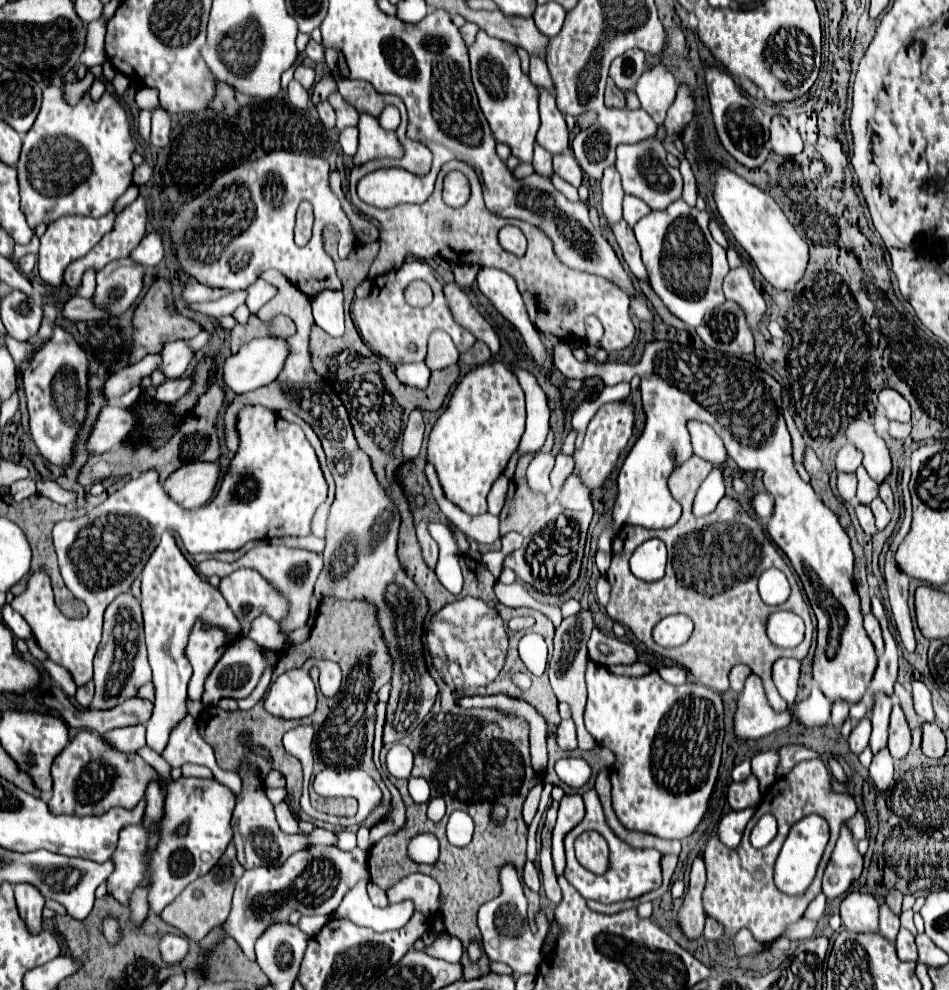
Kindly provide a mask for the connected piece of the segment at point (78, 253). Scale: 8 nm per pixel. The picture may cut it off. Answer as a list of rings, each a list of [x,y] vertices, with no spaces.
[[[111,210],[107,216],[101,218],[87,218],[87,216],[63,216],[61,220],[55,220],[47,226],[47,232],[41,236],[41,246],[39,246],[39,260],[37,260],[37,268],[39,268],[39,276],[43,278],[45,284],[53,286],[53,288],[61,288],[63,286],[63,272],[65,268],[71,264],[71,260],[79,260],[83,258],[87,252],[91,252],[91,248],[107,234],[111,232],[113,224],[115,224],[115,210]]]

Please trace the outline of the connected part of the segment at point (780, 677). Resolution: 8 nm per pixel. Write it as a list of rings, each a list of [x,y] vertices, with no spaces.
[[[779,658],[773,664],[773,680],[787,704],[793,704],[799,690],[799,676],[801,676],[801,662],[793,658]]]

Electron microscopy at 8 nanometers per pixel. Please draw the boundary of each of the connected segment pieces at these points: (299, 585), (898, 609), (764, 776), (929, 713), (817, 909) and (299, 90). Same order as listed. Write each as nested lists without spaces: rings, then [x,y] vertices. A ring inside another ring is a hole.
[[[259,544],[259,546],[251,548],[245,556],[241,556],[233,564],[227,564],[227,562],[221,562],[221,560],[215,560],[215,558],[209,558],[209,560],[205,560],[205,562],[199,564],[199,572],[205,578],[211,578],[215,574],[223,578],[223,576],[229,576],[231,572],[235,572],[239,568],[257,570],[263,578],[267,578],[277,590],[281,590],[289,598],[291,612],[289,612],[289,616],[285,620],[281,620],[281,626],[285,630],[295,630],[295,628],[305,626],[305,622],[309,618],[309,598],[311,598],[315,580],[317,580],[319,572],[323,570],[323,556],[321,554],[309,552],[309,550],[301,550],[301,548],[277,546],[277,544]]]
[[[909,518],[901,524],[899,532],[895,534],[889,550],[887,550],[887,560],[885,560],[885,582],[887,582],[887,592],[889,592],[889,602],[891,602],[891,610],[893,610],[893,620],[897,624],[897,632],[899,638],[905,646],[907,652],[913,652],[917,642],[915,642],[915,634],[913,634],[913,620],[911,620],[911,612],[909,612],[909,578],[899,570],[897,562],[895,562],[895,550],[901,544],[901,540],[907,536],[909,532]]]
[[[767,750],[767,752],[759,752],[757,756],[751,758],[751,766],[753,766],[753,774],[759,778],[761,788],[769,788],[777,778],[775,778],[775,770],[779,764],[779,754],[775,750]]]
[[[913,682],[913,700],[915,700],[915,712],[919,714],[921,722],[933,722],[933,706],[931,706],[931,692],[923,682]]]
[[[819,894],[819,896],[815,896],[815,900],[809,904],[809,908],[807,908],[807,912],[805,912],[805,918],[819,920],[819,918],[823,916],[825,904],[827,904],[827,898],[825,898],[825,894]]]
[[[291,80],[289,82],[289,100],[297,108],[307,108],[307,104],[309,104],[309,92],[297,80]]]

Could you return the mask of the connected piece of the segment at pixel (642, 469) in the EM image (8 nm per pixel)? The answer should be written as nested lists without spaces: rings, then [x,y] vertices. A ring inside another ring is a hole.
[[[663,340],[647,344],[645,354],[637,364],[605,362],[595,364],[591,370],[591,376],[599,376],[605,386],[631,382],[633,374],[641,376],[647,422],[619,472],[619,496],[613,508],[615,533],[626,525],[666,529],[679,520],[682,508],[667,488],[667,476],[671,476],[677,464],[691,454],[685,424],[687,420],[699,420],[713,426],[721,436],[729,458],[733,458],[741,470],[765,472],[763,484],[775,498],[775,512],[767,524],[767,532],[791,560],[819,622],[819,646],[813,660],[813,676],[819,682],[819,688],[831,702],[859,702],[873,678],[877,656],[863,628],[859,596],[853,584],[855,554],[839,518],[793,468],[791,436],[781,414],[781,384],[771,374],[743,360],[729,360],[715,350],[697,350]],[[747,388],[751,390],[751,400],[747,400]],[[833,634],[839,634],[839,648],[835,656],[829,658],[827,646]]]

